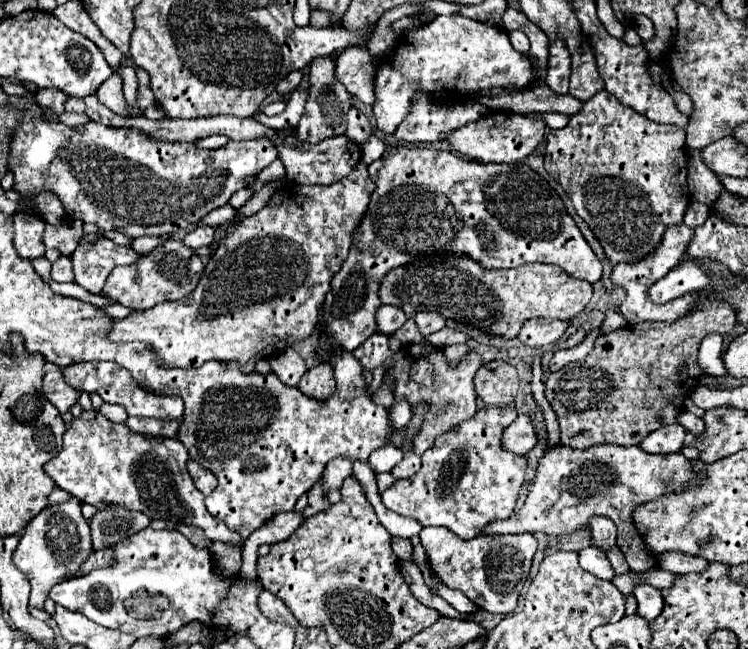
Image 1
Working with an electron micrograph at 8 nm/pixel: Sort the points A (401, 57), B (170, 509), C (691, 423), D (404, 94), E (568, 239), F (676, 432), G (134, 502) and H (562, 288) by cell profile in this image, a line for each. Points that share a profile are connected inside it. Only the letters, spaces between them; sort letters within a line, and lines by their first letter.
A D
B G
C
E
F
H

